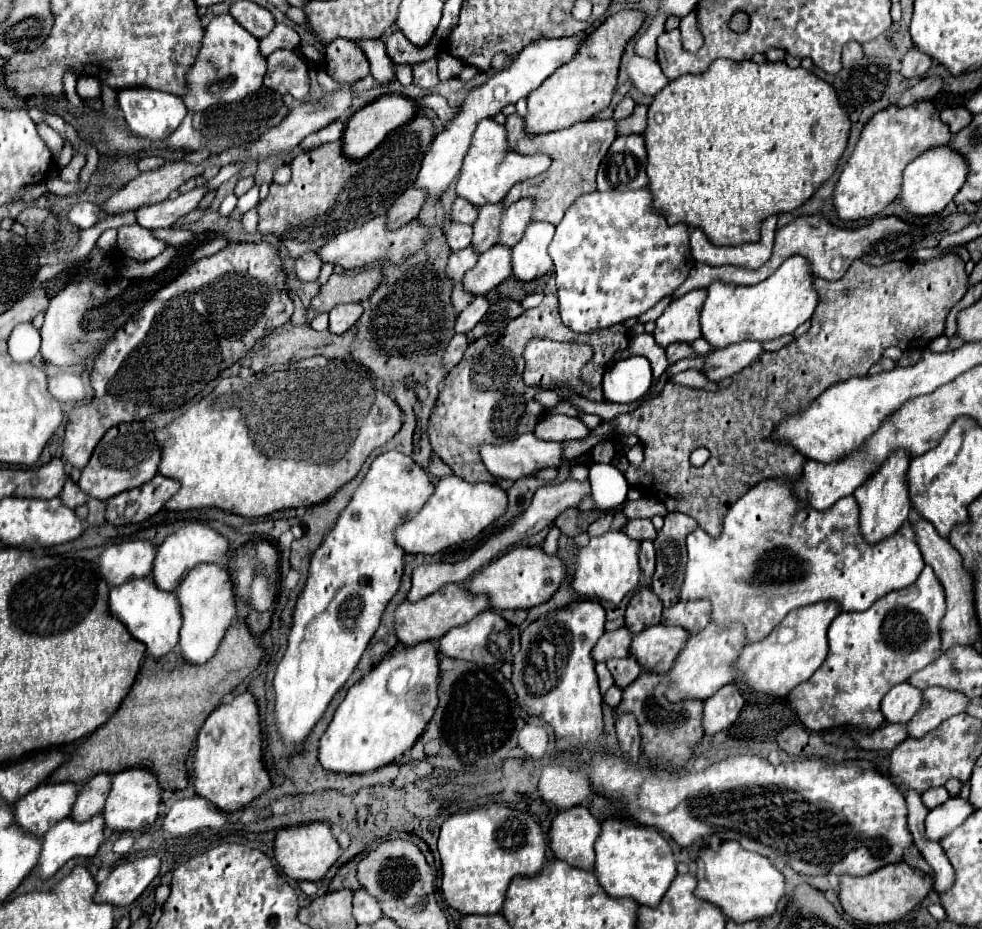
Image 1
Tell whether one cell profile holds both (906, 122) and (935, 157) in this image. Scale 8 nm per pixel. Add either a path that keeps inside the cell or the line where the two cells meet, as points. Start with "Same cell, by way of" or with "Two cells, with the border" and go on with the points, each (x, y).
Two cells, with the border (898, 198), (902, 189), (903, 173), (906, 166), (918, 158), (920, 154), (930, 150), (930, 148), (949, 145)

